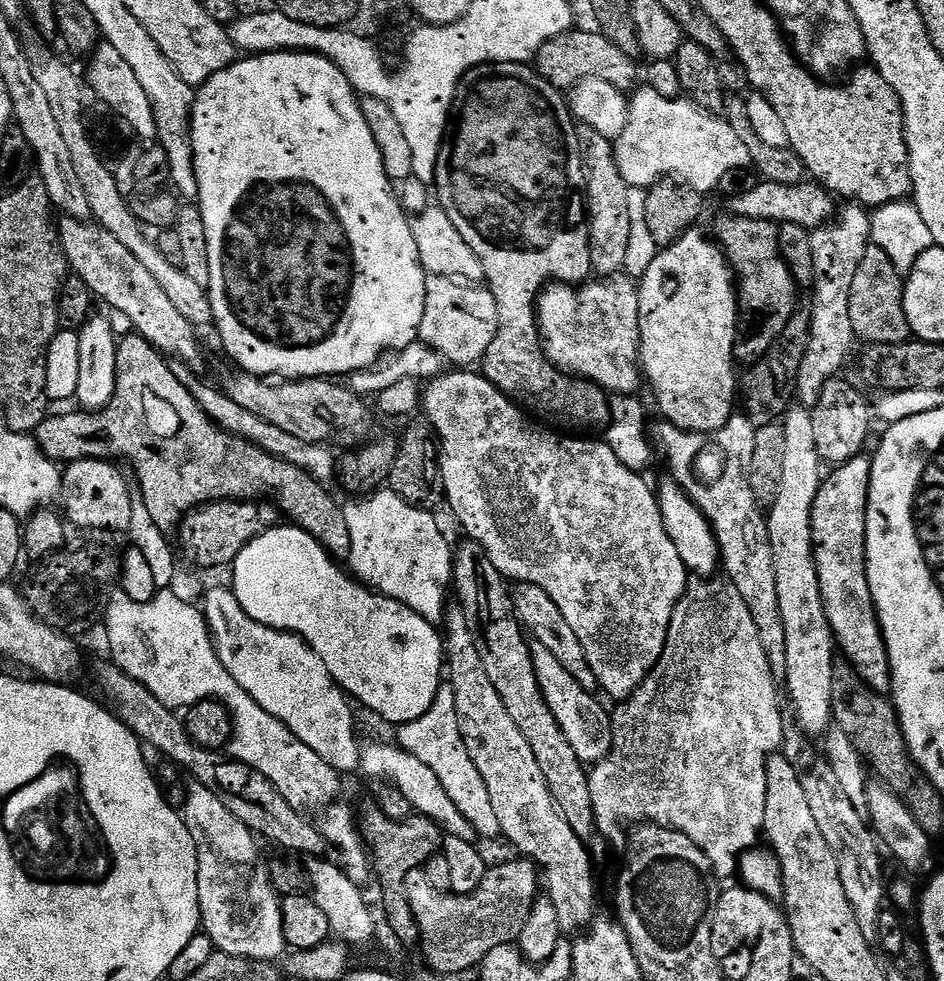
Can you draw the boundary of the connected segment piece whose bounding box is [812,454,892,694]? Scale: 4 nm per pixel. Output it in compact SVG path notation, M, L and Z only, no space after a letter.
M867 455L856 456L850 462L837 464L832 472L820 481L820 489L812 507L812 553L816 559L818 586L826 610L826 618L832 627L832 638L839 655L852 664L857 674L874 691L888 694L892 691L892 667L880 618L876 614L876 603L870 594L870 582L866 570L866 514L868 513L868 491L872 462Z

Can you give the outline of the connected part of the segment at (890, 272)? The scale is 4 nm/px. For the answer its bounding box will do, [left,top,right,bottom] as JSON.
[850,246,912,345]

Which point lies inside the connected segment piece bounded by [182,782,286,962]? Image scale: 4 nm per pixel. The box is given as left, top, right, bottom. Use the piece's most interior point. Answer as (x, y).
(240, 911)

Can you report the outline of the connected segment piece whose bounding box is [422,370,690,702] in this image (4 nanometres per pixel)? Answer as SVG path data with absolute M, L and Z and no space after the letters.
M452 370L445 375L437 376L422 392L422 412L431 424L432 431L436 433L438 441L440 479L444 485L446 504L452 507L457 522L464 527L463 535L469 540L478 542L478 546L486 550L490 562L494 562L494 566L504 577L512 582L542 586L542 590L546 590L546 594L554 598L558 610L562 610L562 615L566 617L570 630L574 630L574 634L578 634L578 642L582 642L586 662L590 670L594 670L597 685L602 692L604 688L606 695L613 696L613 701L623 702L640 689L641 682L652 673L652 668L658 662L666 646L666 634L670 626L670 618L674 614L674 606L678 606L690 579L688 567L682 562L682 558L678 558L678 549L675 548L674 542L670 542L670 534L666 534L666 526L662 526L657 493L653 485L651 488L643 480L645 477L641 473L622 466L614 450L610 450L610 446L603 439L588 440L592 438L581 438L576 434L559 436L558 433L551 432L551 430L556 430L533 422L479 371L472 371L476 370Z

